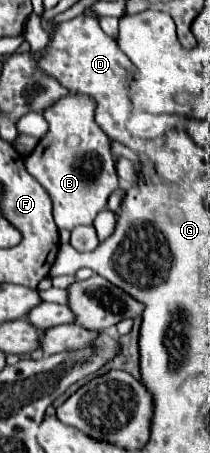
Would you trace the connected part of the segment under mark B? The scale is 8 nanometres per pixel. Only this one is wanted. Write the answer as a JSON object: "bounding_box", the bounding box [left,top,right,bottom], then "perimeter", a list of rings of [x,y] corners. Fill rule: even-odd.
{"bounding_box":[24,95,118,231],"perimeter":[[[70,95],[48,107],[44,119],[50,129],[24,159],[26,169],[46,189],[52,201],[52,215],[58,229],[72,231],[78,225],[92,225],[94,217],[106,207],[110,193],[118,189],[112,141],[94,121],[94,107],[96,103],[88,95]]]}

